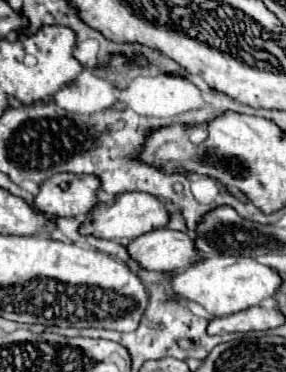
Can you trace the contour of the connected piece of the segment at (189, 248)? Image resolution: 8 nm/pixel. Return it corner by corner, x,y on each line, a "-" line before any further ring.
159,228
135,238
127,250
145,270
159,272
183,270
201,260
195,242
185,232
169,228

